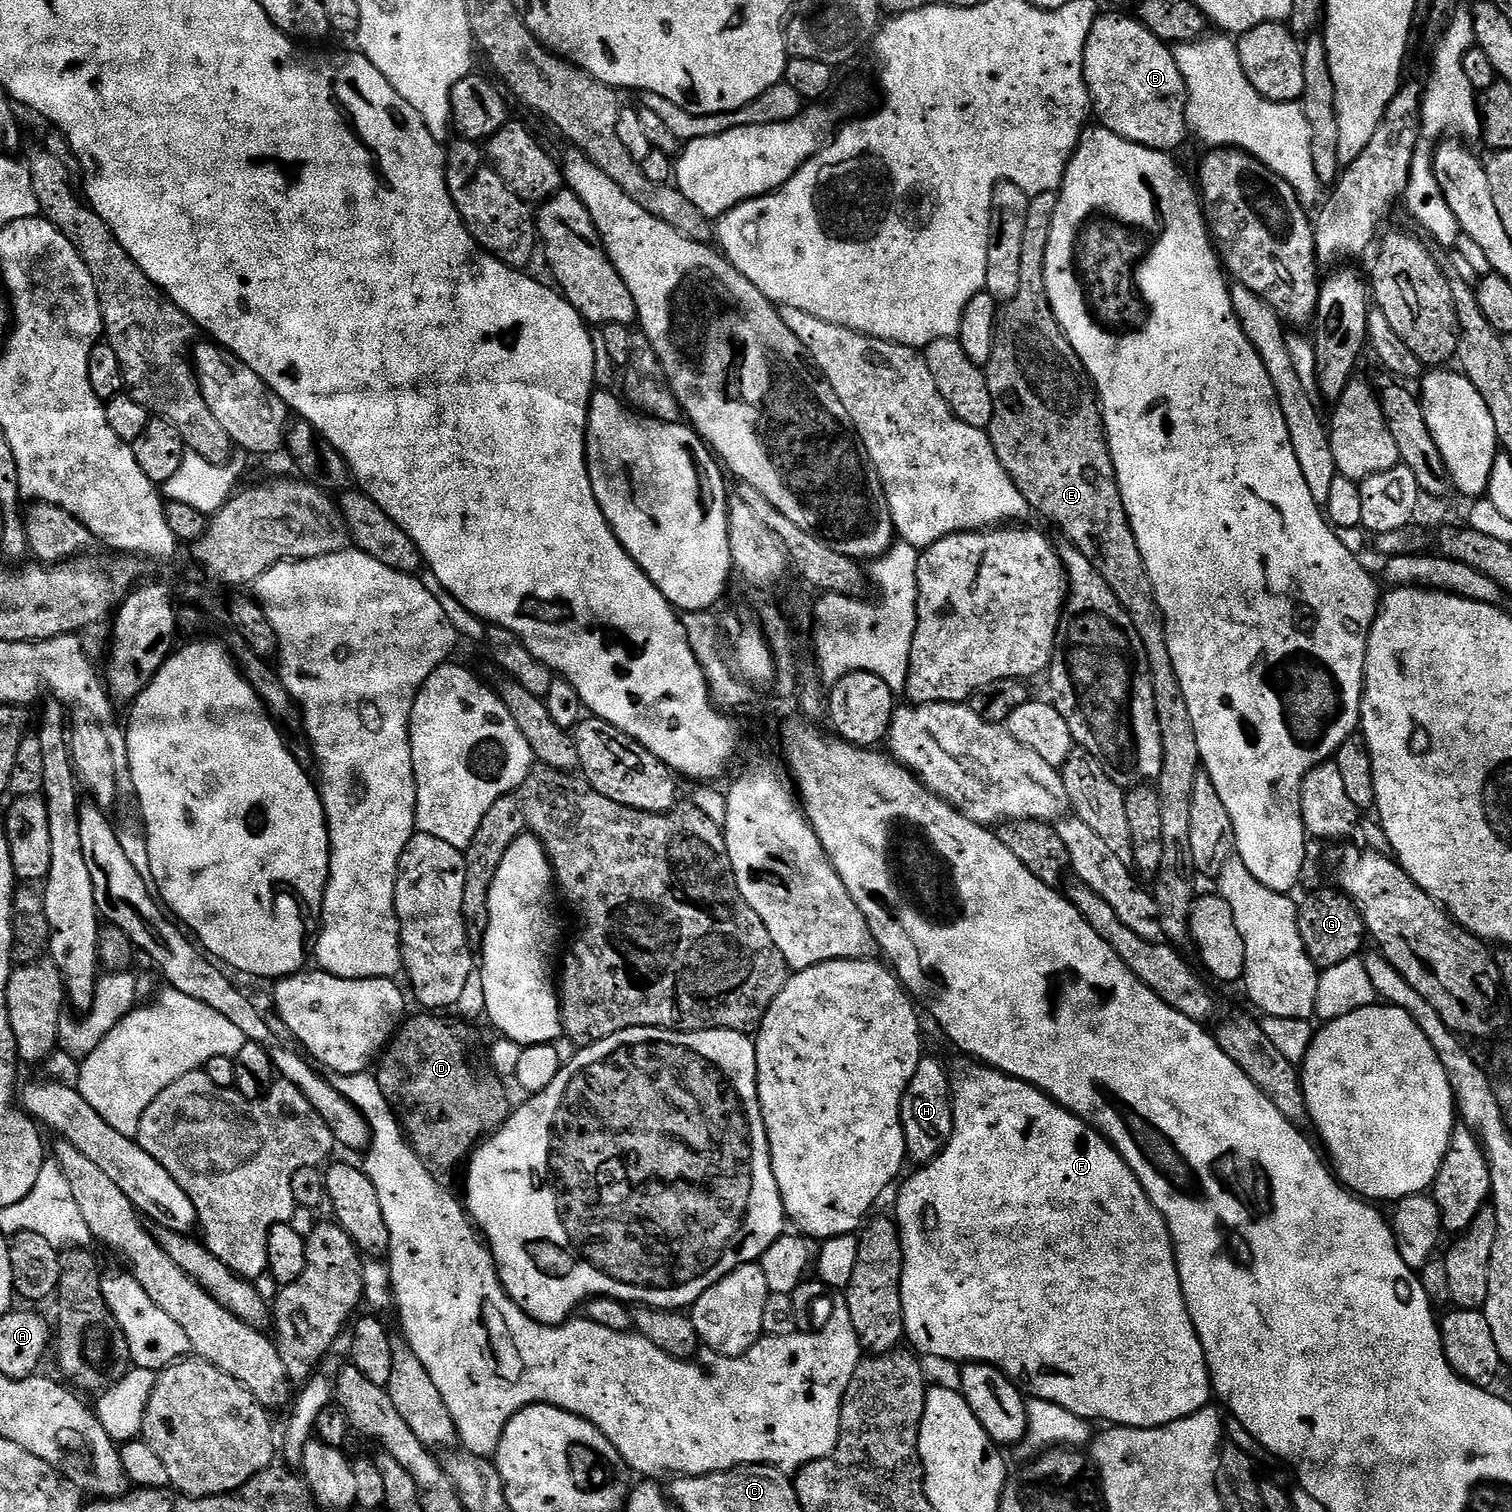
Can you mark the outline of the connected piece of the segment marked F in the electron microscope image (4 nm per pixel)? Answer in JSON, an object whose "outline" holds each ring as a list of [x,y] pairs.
{"outline":[[[960,1058],[950,1072],[950,1083],[952,1086],[952,1136],[945,1144],[940,1155],[936,1156],[927,1164],[917,1167],[916,1173],[905,1182],[900,1188],[900,1193],[896,1196],[896,1213],[894,1219],[899,1227],[900,1235],[903,1237],[904,1246],[904,1269],[902,1270],[902,1282],[900,1283],[900,1293],[902,1294],[902,1314],[904,1315],[904,1334],[907,1343],[912,1343],[911,1347],[917,1353],[926,1356],[937,1356],[947,1360],[957,1362],[975,1362],[978,1364],[993,1364],[999,1368],[1009,1380],[1015,1382],[1029,1397],[1046,1402],[1054,1402],[1070,1414],[1074,1414],[1081,1421],[1084,1420],[1105,1420],[1105,1425],[1119,1426],[1121,1428],[1160,1428],[1163,1424],[1169,1424],[1175,1420],[1186,1418],[1198,1410],[1209,1407],[1213,1399],[1212,1380],[1208,1376],[1208,1363],[1202,1350],[1202,1342],[1194,1330],[1194,1322],[1188,1313],[1186,1298],[1182,1294],[1182,1286],[1178,1278],[1176,1269],[1176,1255],[1172,1249],[1172,1239],[1170,1230],[1162,1218],[1162,1214],[1150,1202],[1146,1190],[1138,1182],[1138,1178],[1130,1170],[1130,1166],[1118,1154],[1116,1147],[1109,1140],[1097,1132],[1092,1125],[1087,1124],[1073,1112],[1067,1112],[1061,1104],[1050,1099],[1050,1097],[1035,1088],[1033,1084],[1027,1084],[1024,1080],[1015,1080],[1012,1076],[1007,1076],[1004,1072],[999,1072],[997,1068],[989,1068],[971,1058]]]}

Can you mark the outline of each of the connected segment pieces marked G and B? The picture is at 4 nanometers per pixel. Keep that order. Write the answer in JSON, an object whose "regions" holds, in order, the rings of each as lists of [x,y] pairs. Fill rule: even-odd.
{"regions":[[[[1335,887],[1332,888],[1320,888],[1317,892],[1310,893],[1304,901],[1299,901],[1296,909],[1302,942],[1306,946],[1308,956],[1320,970],[1338,966],[1338,962],[1343,960],[1353,959],[1365,947],[1363,944],[1364,940],[1366,941],[1366,929],[1360,911],[1349,896],[1345,896]]],[[[1108,12],[1097,15],[1094,26],[1090,26],[1090,34],[1086,38],[1086,50],[1084,51],[1084,77],[1088,83],[1088,94],[1090,97],[1091,107],[1100,115],[1099,123],[1103,127],[1108,128],[1114,134],[1118,134],[1124,140],[1129,140],[1135,144],[1141,144],[1147,148],[1152,148],[1156,152],[1175,153],[1175,148],[1184,140],[1184,135],[1189,135],[1188,127],[1188,105],[1186,103],[1186,89],[1184,79],[1178,70],[1178,62],[1176,61],[1176,53],[1164,41],[1159,40],[1154,34],[1150,34],[1150,30],[1146,30],[1146,26],[1142,26],[1142,22],[1136,19],[1135,15],[1128,14],[1123,16],[1120,12]]]]}

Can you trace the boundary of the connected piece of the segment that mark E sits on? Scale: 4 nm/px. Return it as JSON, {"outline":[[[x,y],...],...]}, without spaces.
{"outline":[[[1043,192],[1042,194],[1031,197],[1028,202],[1028,209],[1026,210],[1026,230],[1022,234],[1022,258],[1020,259],[1020,285],[1018,285],[1018,294],[1014,294],[1014,298],[1003,301],[1002,307],[999,309],[996,317],[994,350],[990,354],[990,362],[986,366],[986,375],[988,377],[988,385],[990,386],[990,398],[994,402],[994,418],[990,422],[990,426],[986,431],[990,438],[990,442],[994,446],[994,454],[998,454],[998,462],[1002,462],[1006,474],[1010,474],[1010,478],[1018,486],[1022,498],[1026,498],[1029,509],[1031,509],[1033,513],[1041,512],[1050,523],[1057,524],[1057,526],[1068,535],[1065,536],[1067,543],[1073,544],[1078,551],[1082,554],[1086,554],[1086,558],[1090,558],[1094,570],[1098,570],[1098,574],[1102,574],[1102,578],[1106,578],[1106,586],[1110,586],[1110,590],[1114,590],[1114,598],[1118,598],[1118,602],[1126,610],[1130,622],[1134,622],[1134,630],[1138,630],[1138,638],[1142,638],[1142,646],[1146,650],[1146,658],[1148,659],[1148,665],[1150,666],[1150,678],[1154,682],[1154,710],[1158,710],[1158,726],[1162,726],[1162,750],[1164,751],[1162,754],[1162,774],[1158,781],[1160,805],[1162,806],[1162,860],[1160,869],[1156,871],[1154,877],[1154,883],[1156,883],[1156,888],[1154,887],[1154,895],[1156,898],[1156,905],[1160,911],[1160,931],[1163,939],[1173,946],[1181,946],[1180,944],[1184,943],[1187,945],[1190,940],[1188,918],[1192,911],[1192,901],[1197,895],[1196,880],[1198,873],[1194,866],[1194,858],[1190,854],[1190,806],[1192,805],[1192,798],[1194,796],[1194,778],[1196,777],[1196,773],[1201,771],[1202,768],[1200,751],[1198,750],[1198,738],[1194,734],[1194,722],[1190,722],[1190,709],[1186,706],[1186,698],[1180,689],[1178,674],[1174,674],[1174,662],[1170,658],[1170,646],[1166,642],[1164,617],[1161,616],[1160,607],[1156,604],[1156,595],[1152,589],[1152,583],[1148,577],[1146,566],[1142,562],[1142,554],[1136,545],[1134,530],[1130,526],[1128,515],[1126,514],[1126,506],[1122,502],[1122,494],[1120,493],[1120,487],[1116,481],[1114,462],[1112,461],[1112,456],[1108,453],[1108,436],[1104,433],[1104,413],[1100,410],[1100,397],[1097,396],[1096,386],[1088,377],[1088,371],[1086,371],[1083,362],[1078,358],[1074,346],[1070,346],[1066,334],[1060,328],[1058,318],[1050,306],[1050,298],[1046,294],[1046,245],[1050,243],[1050,226],[1054,226],[1054,210],[1056,209],[1057,199],[1058,196],[1056,192]]]}

